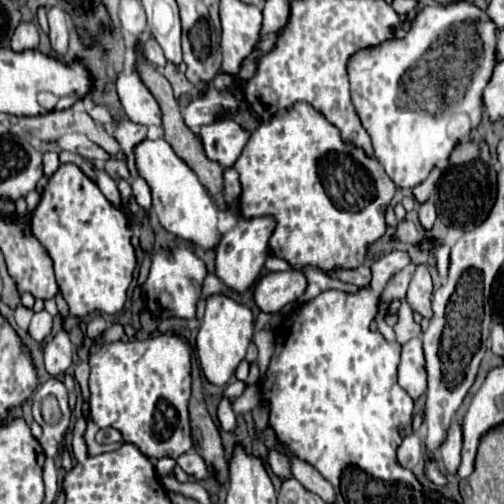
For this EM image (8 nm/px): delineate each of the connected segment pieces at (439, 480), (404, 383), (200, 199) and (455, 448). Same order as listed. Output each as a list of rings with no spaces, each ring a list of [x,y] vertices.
[[[428,462],[428,466],[426,466],[426,476],[428,476],[434,484],[446,484],[446,478],[444,478],[444,474],[440,472],[440,468],[438,468],[436,462]]]
[[[412,338],[402,346],[398,382],[414,400],[418,400],[426,392],[426,368],[420,338]]]
[[[144,138],[140,144],[134,146],[134,156],[138,176],[144,178],[146,184],[150,186],[152,210],[156,212],[160,224],[178,238],[190,240],[204,250],[216,248],[216,244],[220,242],[220,232],[216,228],[218,210],[212,204],[206,188],[196,180],[196,174],[188,168],[188,164],[184,164],[184,160],[180,160],[172,152],[170,144],[162,138],[158,140]]]
[[[452,422],[446,432],[444,442],[440,444],[440,460],[450,474],[456,474],[456,470],[460,466],[460,444],[462,444],[460,424]]]

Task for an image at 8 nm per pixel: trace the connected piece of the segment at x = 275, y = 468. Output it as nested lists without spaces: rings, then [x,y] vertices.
[[[272,452],[268,454],[268,464],[272,468],[272,472],[280,478],[284,476],[290,476],[290,468],[288,468],[288,458],[286,456],[280,456],[280,452]]]

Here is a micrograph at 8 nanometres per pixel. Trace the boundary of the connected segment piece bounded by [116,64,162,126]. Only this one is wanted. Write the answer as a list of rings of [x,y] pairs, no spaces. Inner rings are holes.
[[[128,66],[128,74],[118,76],[118,96],[122,102],[122,108],[126,116],[142,126],[160,126],[160,108],[154,100],[154,96],[140,84],[140,76],[136,76],[136,66]]]

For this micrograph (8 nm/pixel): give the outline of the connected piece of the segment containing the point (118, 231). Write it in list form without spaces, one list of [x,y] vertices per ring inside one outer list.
[[[62,164],[48,180],[40,204],[32,214],[32,234],[48,250],[54,262],[56,282],[70,306],[72,316],[84,318],[96,310],[116,314],[124,308],[136,256],[130,244],[132,230],[128,228],[126,216],[126,202],[132,196],[132,190],[126,180],[120,180],[118,188],[124,204],[122,208],[112,208],[112,204],[104,200],[100,188],[96,188],[96,184],[88,180],[80,168],[74,164]]]

